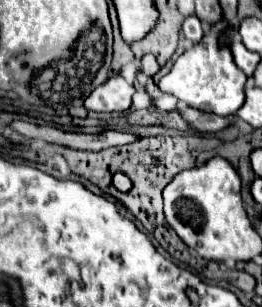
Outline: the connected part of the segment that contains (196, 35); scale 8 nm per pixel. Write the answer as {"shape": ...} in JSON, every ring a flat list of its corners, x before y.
{"shape":[[189,16,183,22,183,34,185,38,189,38,191,42,199,42,203,38,203,26,201,20,197,16]]}

